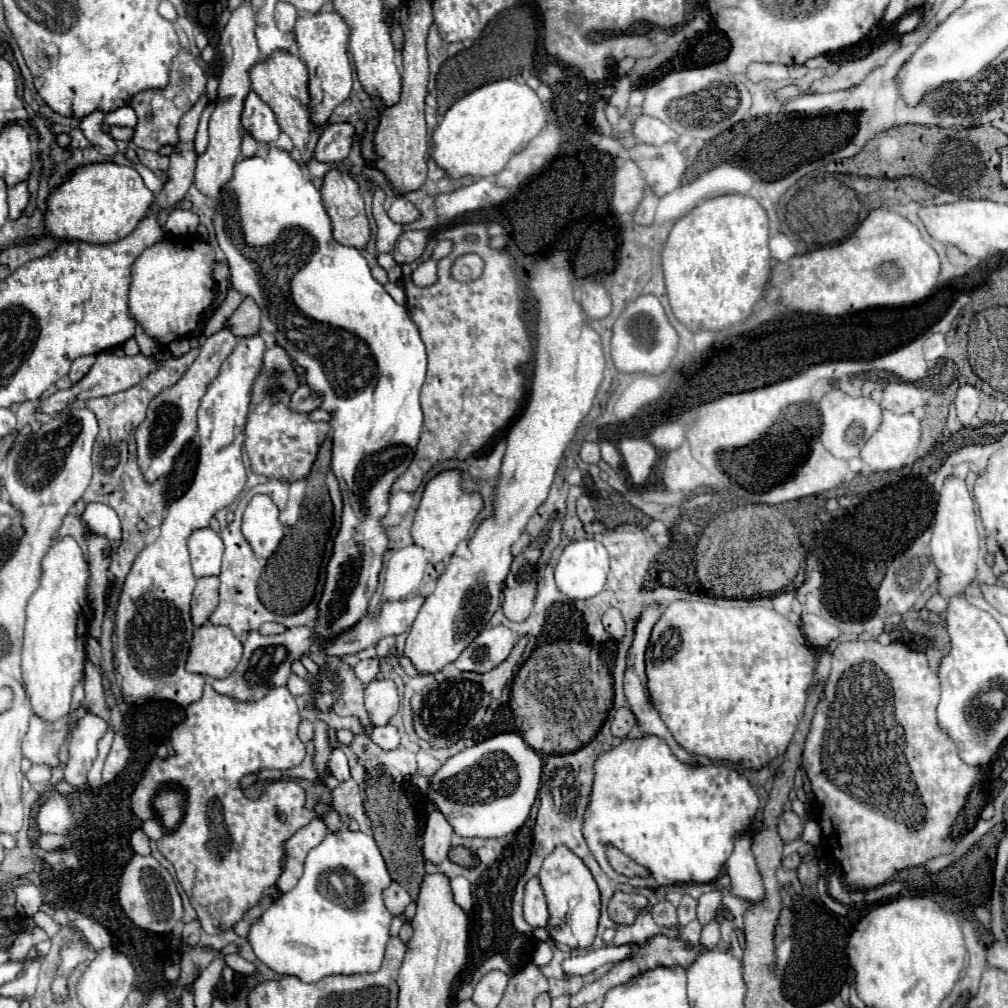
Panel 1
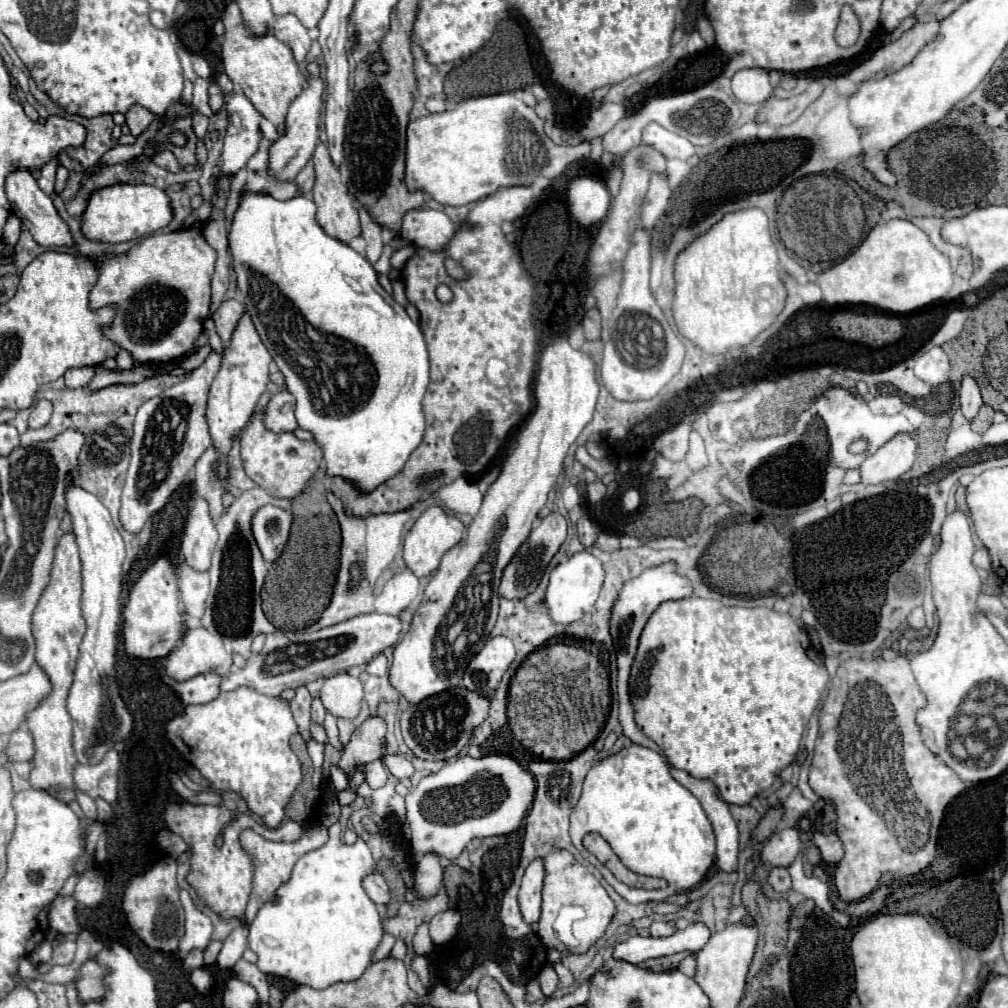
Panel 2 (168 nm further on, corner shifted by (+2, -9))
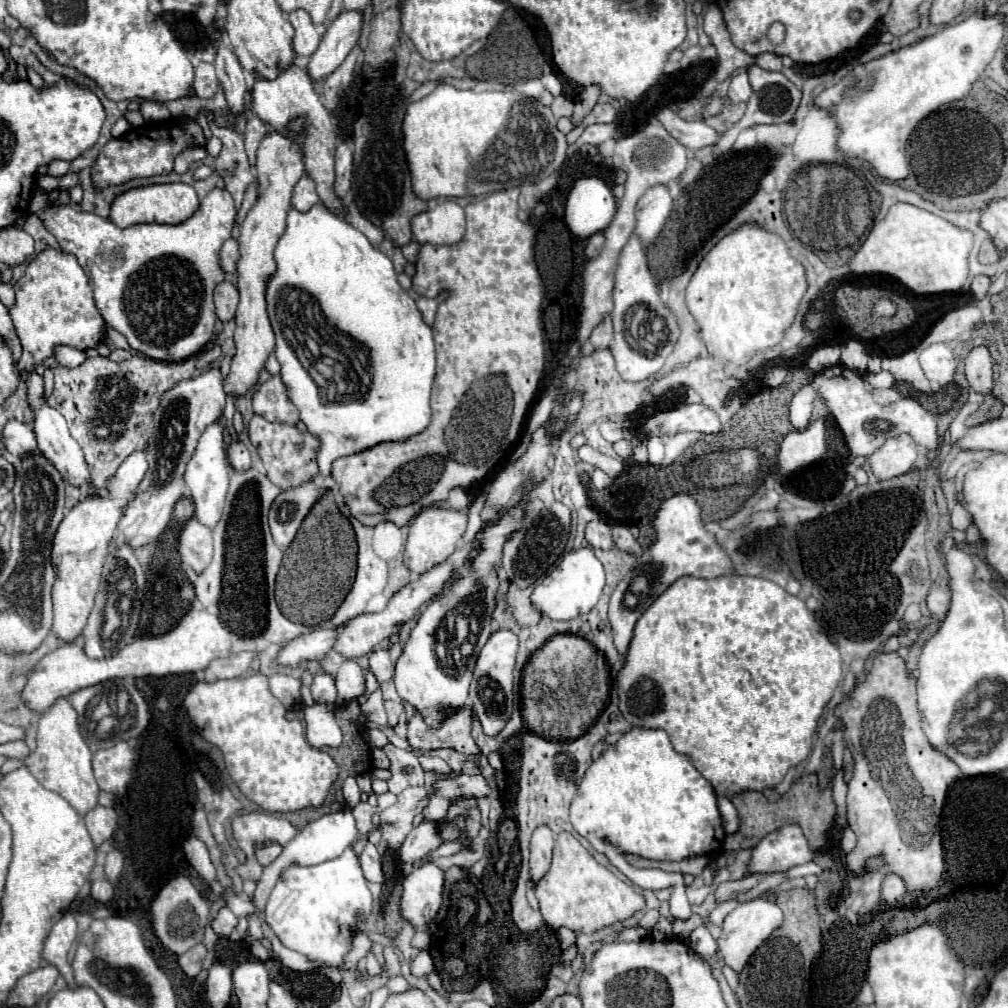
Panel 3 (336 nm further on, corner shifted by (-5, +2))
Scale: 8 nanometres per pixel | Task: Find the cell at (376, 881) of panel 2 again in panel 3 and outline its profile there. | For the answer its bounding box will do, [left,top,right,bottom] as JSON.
[360,844,384,882]

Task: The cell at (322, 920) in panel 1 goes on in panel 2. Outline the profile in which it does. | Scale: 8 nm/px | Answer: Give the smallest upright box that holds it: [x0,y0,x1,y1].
[249,823,385,989]

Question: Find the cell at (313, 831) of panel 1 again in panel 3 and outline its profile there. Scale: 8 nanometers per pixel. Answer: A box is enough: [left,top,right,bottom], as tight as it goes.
[256,844,280,866]

